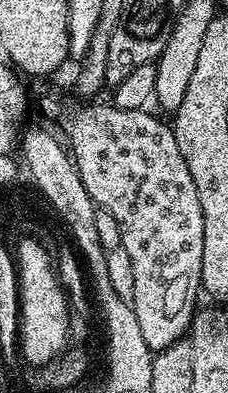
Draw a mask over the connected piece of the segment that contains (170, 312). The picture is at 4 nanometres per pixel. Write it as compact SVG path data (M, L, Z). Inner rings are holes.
M43 96L39 100L49 119L55 120L59 116L66 147L71 159L75 161L76 170L81 174L81 182L89 198L99 208L109 210L109 214L117 218L117 226L121 226L121 247L133 262L133 294L129 303L137 314L145 346L149 346L152 353L157 353L188 335L201 297L201 254L205 250L205 222L201 218L197 185L189 175L185 158L181 158L175 129L170 123L162 124L151 110L121 110L111 102L79 103L83 104L67 104L63 108L62 102L55 96Z

